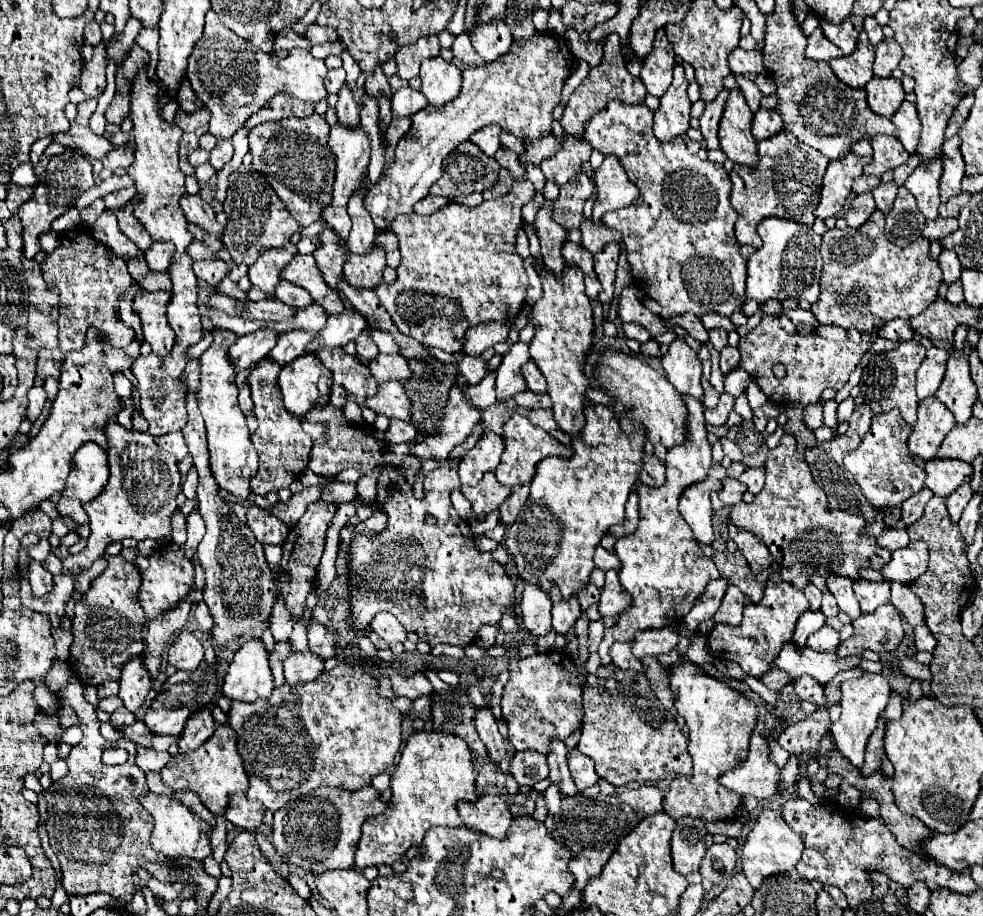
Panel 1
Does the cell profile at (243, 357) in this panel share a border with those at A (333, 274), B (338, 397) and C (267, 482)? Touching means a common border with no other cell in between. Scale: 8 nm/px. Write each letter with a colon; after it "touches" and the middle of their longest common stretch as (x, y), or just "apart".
A: apart
B: apart
C: touches (258, 361)

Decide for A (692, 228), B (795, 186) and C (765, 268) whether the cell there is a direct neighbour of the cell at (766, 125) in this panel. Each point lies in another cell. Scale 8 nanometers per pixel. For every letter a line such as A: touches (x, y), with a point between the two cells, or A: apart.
A: apart
B: touches (771, 136)
C: apart

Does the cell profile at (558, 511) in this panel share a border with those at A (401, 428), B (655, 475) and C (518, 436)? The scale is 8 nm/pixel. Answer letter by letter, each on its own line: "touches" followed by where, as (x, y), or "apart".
A: apart
B: touches (641, 468)
C: touches (551, 456)

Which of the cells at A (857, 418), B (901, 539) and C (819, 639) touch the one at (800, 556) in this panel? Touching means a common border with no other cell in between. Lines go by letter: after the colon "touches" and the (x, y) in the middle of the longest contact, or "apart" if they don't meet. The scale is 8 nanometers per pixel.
A: touches (825, 492)
B: touches (882, 547)
C: apart

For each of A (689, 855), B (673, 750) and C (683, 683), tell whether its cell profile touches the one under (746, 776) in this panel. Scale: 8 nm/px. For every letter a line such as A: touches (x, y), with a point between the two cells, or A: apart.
A: apart
B: apart
C: touches (733, 768)

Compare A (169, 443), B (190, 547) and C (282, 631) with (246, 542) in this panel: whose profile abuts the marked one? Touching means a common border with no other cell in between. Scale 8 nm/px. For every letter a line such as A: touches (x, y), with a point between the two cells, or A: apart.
A: touches (185, 441)
B: touches (204, 531)
C: touches (271, 611)

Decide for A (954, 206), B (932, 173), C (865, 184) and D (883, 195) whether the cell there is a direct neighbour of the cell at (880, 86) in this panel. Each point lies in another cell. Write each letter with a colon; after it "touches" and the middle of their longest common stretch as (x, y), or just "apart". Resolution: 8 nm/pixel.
A: apart
B: apart
C: apart
D: apart

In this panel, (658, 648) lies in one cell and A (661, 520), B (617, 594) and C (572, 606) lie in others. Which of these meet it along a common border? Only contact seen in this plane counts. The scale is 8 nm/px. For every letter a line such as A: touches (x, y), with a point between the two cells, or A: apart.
A: touches (649, 629)
B: apart
C: apart

